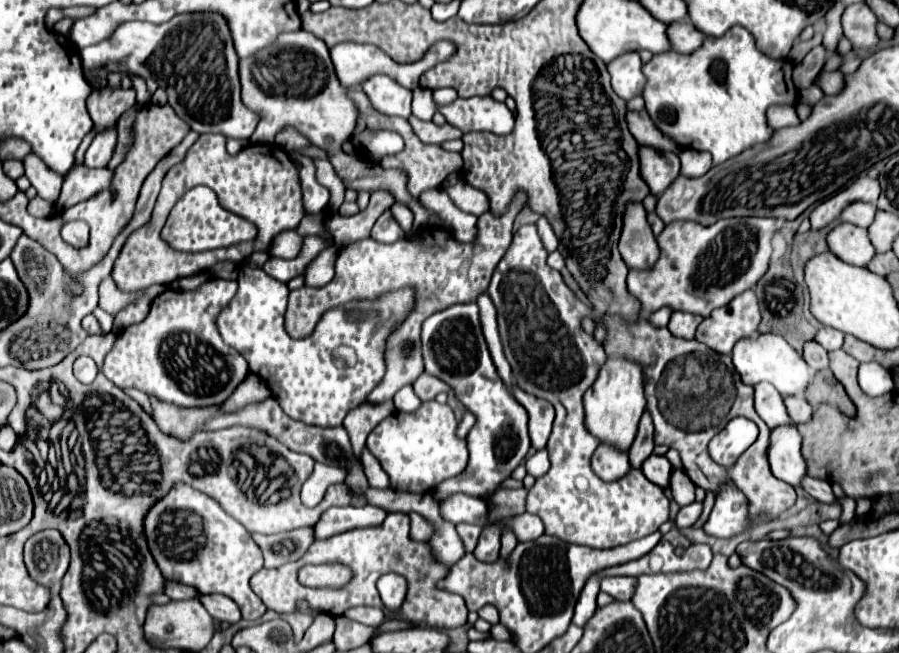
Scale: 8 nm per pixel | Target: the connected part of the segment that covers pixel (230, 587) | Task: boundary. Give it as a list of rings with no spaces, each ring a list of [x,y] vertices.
[[[178,483],[150,509],[144,525],[148,547],[168,581],[192,585],[202,595],[222,593],[234,599],[246,621],[258,621],[264,615],[266,605],[248,585],[250,577],[264,567],[262,551],[244,525],[228,515],[216,499]]]

